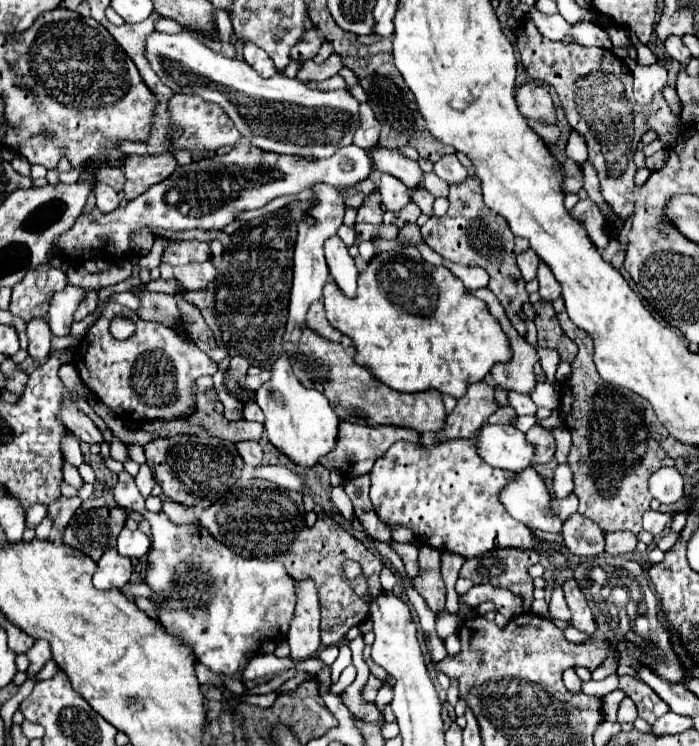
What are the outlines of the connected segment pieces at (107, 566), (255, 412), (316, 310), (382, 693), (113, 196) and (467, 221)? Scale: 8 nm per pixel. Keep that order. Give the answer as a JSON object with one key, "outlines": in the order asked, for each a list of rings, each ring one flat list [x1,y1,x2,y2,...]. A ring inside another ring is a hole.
{"outlines":[[[107,550,97,562,97,572,93,574,93,584,97,590,123,588,133,572,133,564,129,558,117,554,117,550]],[[251,400,249,404,243,406,243,418,247,420,257,420,257,422,263,422,263,414,261,414,261,408]],[[317,300,317,302,311,304,311,308,309,308,309,312,307,312,307,324,309,324,317,334,321,334,321,336,327,338,327,340,341,342,341,338,343,338,343,334,327,322,321,300]],[[381,686,381,688,379,688,379,694,377,694,377,698,375,698,375,706,379,708,379,714,381,714,379,726,383,726,383,722,385,722,385,718,383,718,383,708,385,708,389,702,391,702,391,688,389,688,389,686]],[[97,184,95,196,97,196,97,208,101,212,111,212,119,206,119,194,109,184]],[[473,174,467,176,465,182,451,186,447,214,443,218,431,216,429,222,425,226,421,226,421,236,423,236,423,242,429,248,433,248,439,256,443,256,445,260,465,264,465,266,485,268,491,278,487,288,499,298,499,302,503,304,505,314,511,320,511,324,515,326,515,330,521,336,525,336,527,328,525,328,525,322,519,318,519,310,521,310,523,302,529,298,529,294,525,290,525,280,521,278,521,274,517,270,515,258,517,258,517,254,521,254,523,250,529,248,529,242,515,236,511,232,507,220,483,204,481,182]]]}

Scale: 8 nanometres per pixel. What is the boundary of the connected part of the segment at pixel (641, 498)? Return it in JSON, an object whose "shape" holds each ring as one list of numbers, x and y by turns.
{"shape":[[567,312,557,314,561,328,579,346,579,354,571,364,571,376,561,388,561,406,565,428,573,436,567,464,575,478,575,496,579,498,579,514,593,520,603,532,629,530,635,536,643,532,641,518,649,510,651,494,647,490,649,476,675,462,661,450,649,434,643,420,643,398,625,390,607,386,593,366,593,342,589,334,577,328]]}

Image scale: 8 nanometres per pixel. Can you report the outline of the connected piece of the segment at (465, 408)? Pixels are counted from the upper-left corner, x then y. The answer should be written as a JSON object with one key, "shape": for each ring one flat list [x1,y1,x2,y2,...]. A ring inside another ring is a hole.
{"shape":[[483,382,471,384,467,394,457,400,455,410,447,416,443,430,439,430,435,436,439,442,445,442,449,438,473,438,481,424,495,410,497,404,493,398,493,386,487,386]]}

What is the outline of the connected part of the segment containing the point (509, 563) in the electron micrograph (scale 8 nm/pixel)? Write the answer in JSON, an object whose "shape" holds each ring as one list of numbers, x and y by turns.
{"shape":[[497,548,497,550,489,550,481,556,473,556,467,558,459,570,461,578,469,578,473,580,473,584,491,584,491,586,499,586,499,588,507,588,511,590,515,596,523,598,523,608,531,610,531,602,533,602,533,580,527,574,527,570,539,562,539,552,537,550,517,550,517,548]]}

